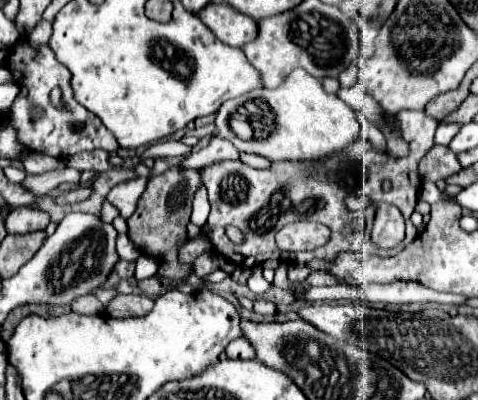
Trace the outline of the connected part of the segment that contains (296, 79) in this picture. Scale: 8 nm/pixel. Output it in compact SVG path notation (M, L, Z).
M302 68L292 70L282 86L268 90L260 88L252 94L248 94L250 100L264 100L268 108L274 112L276 130L266 140L240 140L228 126L228 118L232 112L226 112L226 104L216 114L216 136L230 140L240 152L250 152L268 158L270 162L308 162L308 160L320 160L330 158L346 146L350 146L354 140L362 138L362 126L356 120L356 114L350 106L346 106L336 94L324 92L318 78L312 78Z

